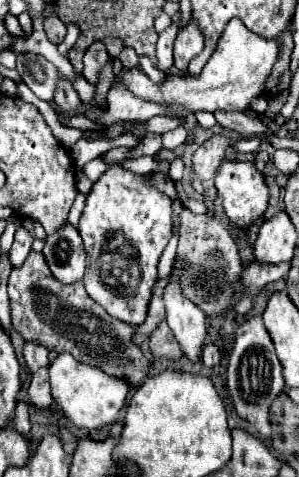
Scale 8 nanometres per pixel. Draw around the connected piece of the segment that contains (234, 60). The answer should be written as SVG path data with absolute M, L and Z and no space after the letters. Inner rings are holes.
M235 17L227 23L215 53L211 55L211 59L207 61L207 65L203 67L203 71L197 77L193 77L189 73L185 73L185 75L173 73L173 75L165 75L159 83L155 83L141 67L131 67L131 69L121 67L119 73L115 73L111 87L115 83L121 83L139 99L153 101L159 105L175 103L175 105L183 107L185 111L193 111L193 113L217 111L217 109L243 111L245 107L249 107L249 101L253 97L263 93L263 83L265 83L267 75L271 73L277 53L279 53L279 49L273 39L263 39L263 37L255 35L253 31L249 31L243 25L243 21L239 21Z

